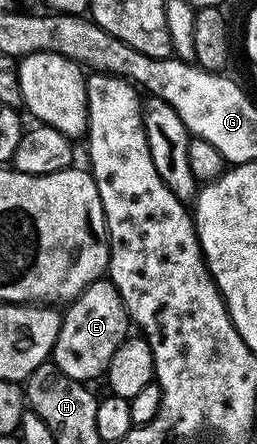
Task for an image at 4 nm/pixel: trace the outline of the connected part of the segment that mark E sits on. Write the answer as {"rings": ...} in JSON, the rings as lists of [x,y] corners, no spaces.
{"rings":[[[108,277],[91,283],[86,290],[68,303],[61,319],[59,336],[53,345],[52,365],[77,382],[92,383],[92,378],[100,379],[111,364],[111,356],[123,344],[131,330],[129,311],[119,296],[115,284]]]}

